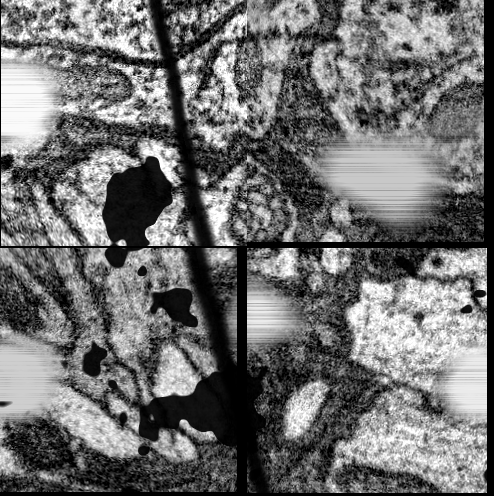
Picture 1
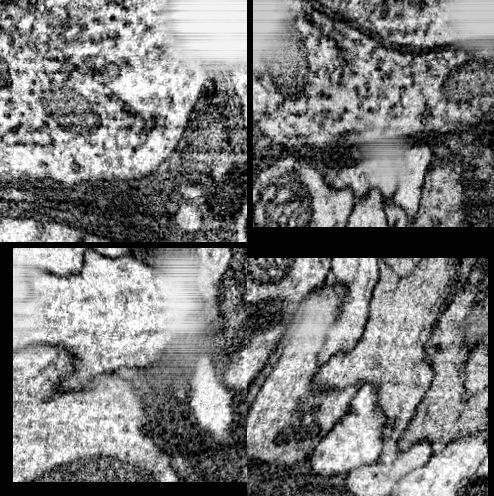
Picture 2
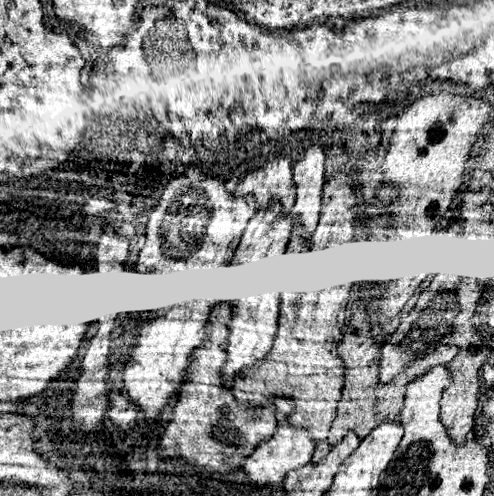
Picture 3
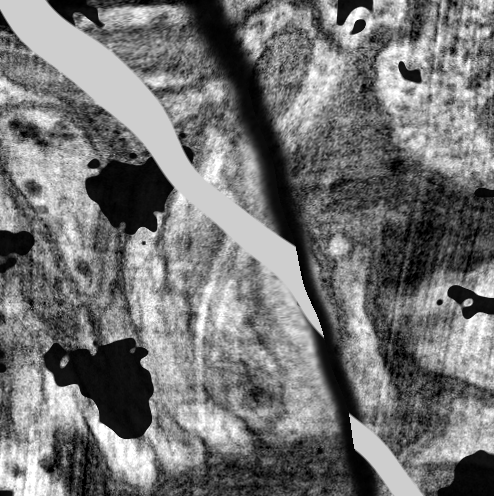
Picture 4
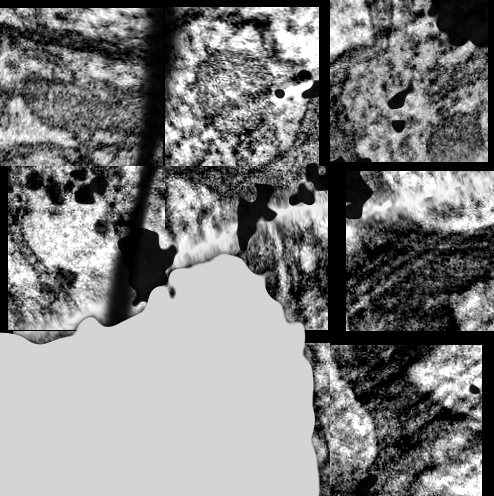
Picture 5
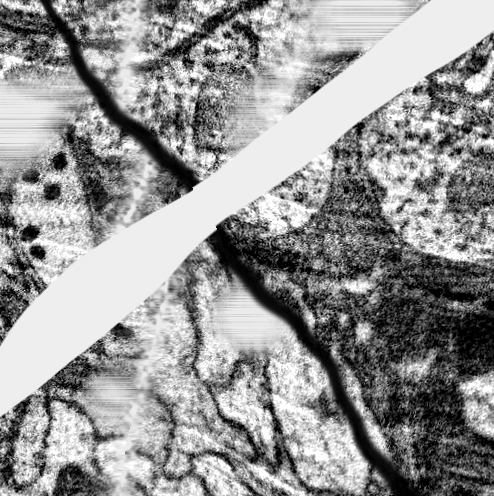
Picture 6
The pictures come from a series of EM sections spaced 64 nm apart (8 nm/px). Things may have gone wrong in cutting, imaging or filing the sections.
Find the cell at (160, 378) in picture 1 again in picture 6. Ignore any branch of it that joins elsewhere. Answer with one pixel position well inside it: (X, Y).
(226, 488)

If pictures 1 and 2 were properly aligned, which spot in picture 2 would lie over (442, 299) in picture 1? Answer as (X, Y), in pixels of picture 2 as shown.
(113, 275)

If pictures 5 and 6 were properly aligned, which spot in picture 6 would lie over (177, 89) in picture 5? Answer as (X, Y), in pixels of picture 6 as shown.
(184, 99)

